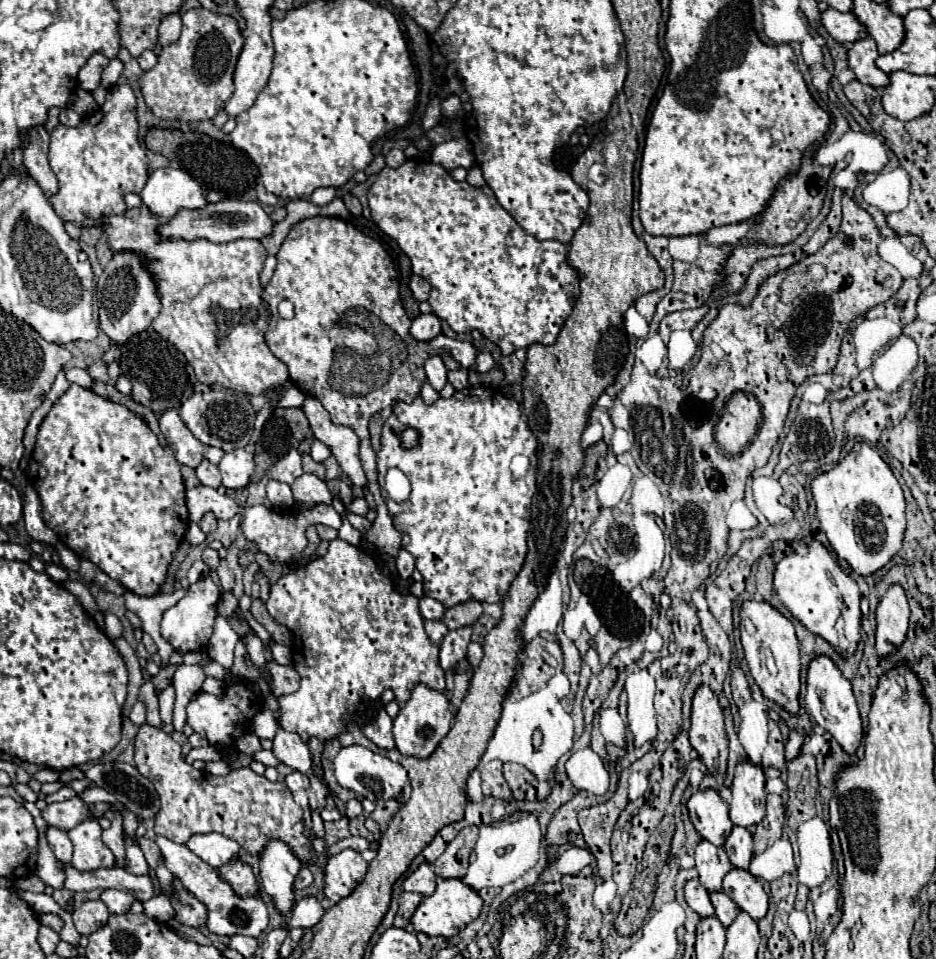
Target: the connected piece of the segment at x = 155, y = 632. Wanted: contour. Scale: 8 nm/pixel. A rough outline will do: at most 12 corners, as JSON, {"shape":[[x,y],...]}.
{"shape":[[183,589],[155,597],[123,593],[125,607],[141,619],[143,631],[153,637],[161,667],[173,647],[159,633],[161,615],[173,607]]}

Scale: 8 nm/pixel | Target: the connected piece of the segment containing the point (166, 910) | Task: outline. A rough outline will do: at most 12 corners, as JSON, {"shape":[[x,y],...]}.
{"shape":[[169,897],[145,901],[145,915],[167,923],[175,917]]}

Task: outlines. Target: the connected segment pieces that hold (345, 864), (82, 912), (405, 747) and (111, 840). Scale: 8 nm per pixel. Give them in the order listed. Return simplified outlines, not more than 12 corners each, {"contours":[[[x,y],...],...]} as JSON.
{"contours":[[[353,849],[327,861],[325,897],[339,903],[361,883],[367,863]],[[85,901],[75,909],[73,923],[91,935],[107,923],[103,901]],[[419,683],[393,719],[399,753],[427,759],[449,733],[441,691]],[[112,805],[115,818],[111,827],[103,831],[103,843],[117,857],[123,867],[123,819]]]}

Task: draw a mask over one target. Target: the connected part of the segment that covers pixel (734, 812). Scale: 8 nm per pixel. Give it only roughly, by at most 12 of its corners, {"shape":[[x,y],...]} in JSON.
{"shape":[[739,763],[729,817],[753,827],[765,817],[765,775]]}

